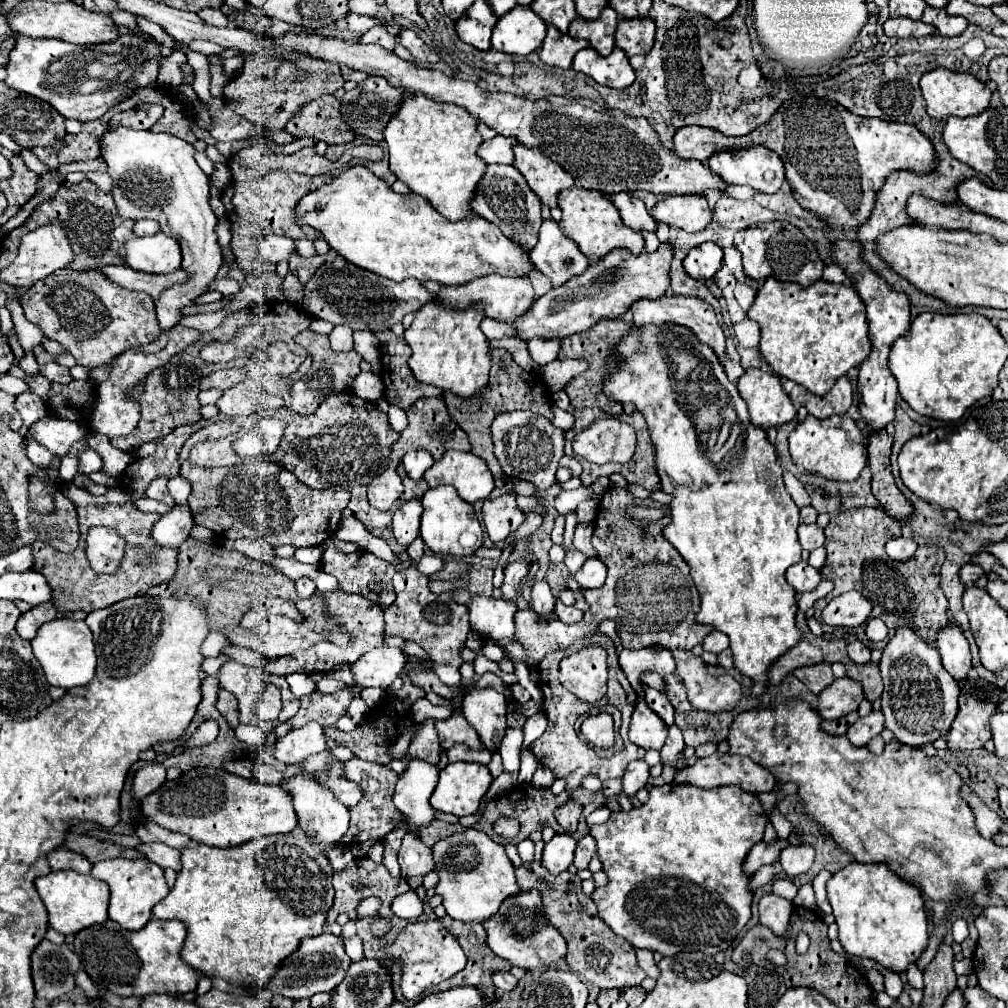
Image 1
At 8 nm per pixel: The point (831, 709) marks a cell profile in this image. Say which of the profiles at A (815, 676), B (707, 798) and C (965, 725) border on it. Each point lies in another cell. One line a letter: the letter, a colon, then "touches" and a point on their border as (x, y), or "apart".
A: touches (826, 686)
B: apart
C: apart

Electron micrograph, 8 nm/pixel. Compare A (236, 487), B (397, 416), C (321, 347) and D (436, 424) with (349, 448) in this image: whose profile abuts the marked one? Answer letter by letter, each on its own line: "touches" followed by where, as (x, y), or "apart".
A: touches (319, 489)
B: touches (391, 425)
C: touches (316, 408)
D: touches (395, 443)

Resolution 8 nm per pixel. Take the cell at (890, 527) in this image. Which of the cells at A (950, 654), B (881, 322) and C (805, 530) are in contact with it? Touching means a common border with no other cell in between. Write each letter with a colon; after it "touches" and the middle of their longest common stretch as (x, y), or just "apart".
A: touches (940, 629)
B: touches (888, 514)
C: touches (825, 537)

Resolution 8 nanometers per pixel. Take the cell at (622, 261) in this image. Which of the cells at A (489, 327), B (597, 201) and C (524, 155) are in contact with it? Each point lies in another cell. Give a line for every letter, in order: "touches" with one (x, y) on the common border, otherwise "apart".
A: touches (515, 329)
B: touches (615, 249)
C: apart

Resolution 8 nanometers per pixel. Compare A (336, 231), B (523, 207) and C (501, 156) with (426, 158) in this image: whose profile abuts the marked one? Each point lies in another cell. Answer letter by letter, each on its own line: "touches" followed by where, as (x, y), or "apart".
A: touches (438, 211)
B: touches (475, 191)
C: touches (479, 155)

